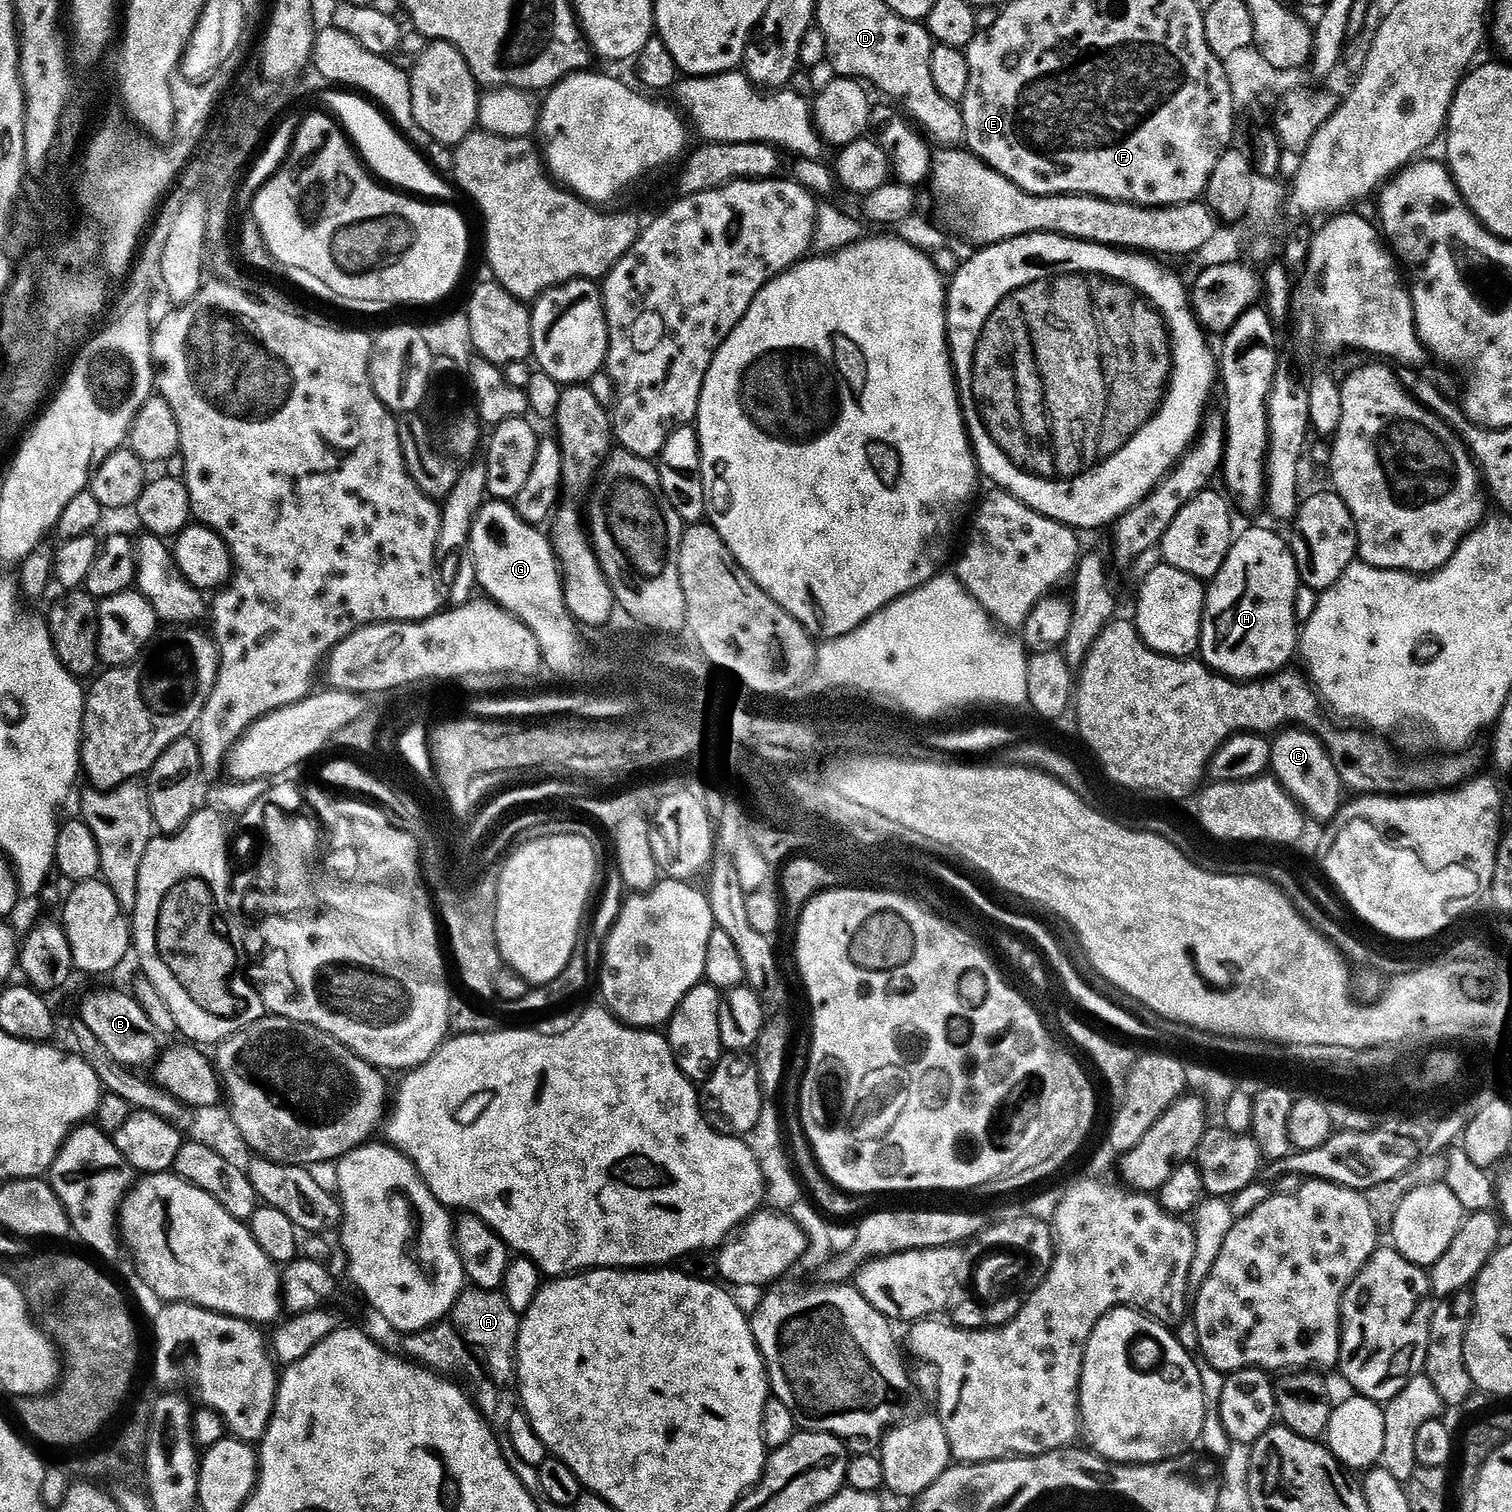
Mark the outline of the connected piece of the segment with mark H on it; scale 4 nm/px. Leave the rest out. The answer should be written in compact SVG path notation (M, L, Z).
M1248 528L1237 535L1222 570L1207 585L1204 625L1200 631L1198 656L1214 672L1230 680L1251 682L1285 671L1298 652L1296 599L1302 593L1300 571L1289 541L1268 528Z

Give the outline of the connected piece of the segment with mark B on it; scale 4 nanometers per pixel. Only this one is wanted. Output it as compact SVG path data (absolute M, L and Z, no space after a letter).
M92 992L80 1004L79 1019L90 1026L94 1038L110 1050L110 1058L114 1058L127 1068L140 1070L143 1064L151 1065L161 1051L162 1043L156 1037L156 1028L148 1017L148 1012L132 996L124 992Z

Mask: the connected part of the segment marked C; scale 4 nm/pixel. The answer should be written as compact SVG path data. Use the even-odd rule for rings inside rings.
M1289 726L1271 741L1272 763L1271 775L1297 804L1304 809L1309 817L1316 820L1335 821L1346 800L1346 789L1340 781L1336 763L1328 753L1328 745L1323 739L1316 737L1315 731L1303 726Z

